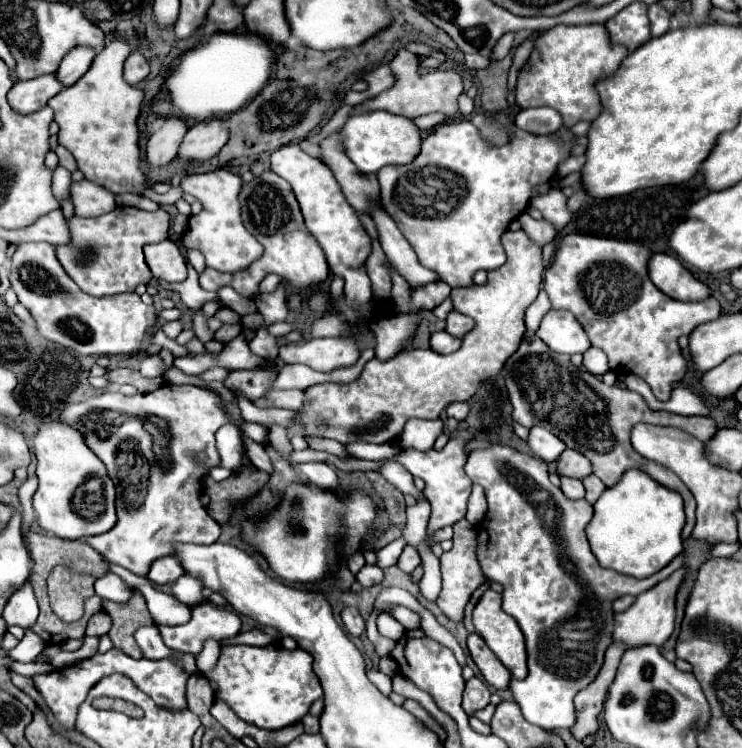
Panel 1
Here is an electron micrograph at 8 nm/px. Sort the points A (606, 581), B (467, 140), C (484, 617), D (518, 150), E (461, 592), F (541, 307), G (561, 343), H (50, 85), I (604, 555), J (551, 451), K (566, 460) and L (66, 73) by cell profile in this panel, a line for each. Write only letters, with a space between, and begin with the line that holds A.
A
B D
C
E
F
G
H
I
J
K
L

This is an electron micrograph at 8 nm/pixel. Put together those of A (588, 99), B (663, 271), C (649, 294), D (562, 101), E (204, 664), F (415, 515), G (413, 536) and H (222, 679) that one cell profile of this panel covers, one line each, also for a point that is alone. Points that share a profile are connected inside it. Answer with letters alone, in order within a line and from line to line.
A D
B
C
E
F G
H

